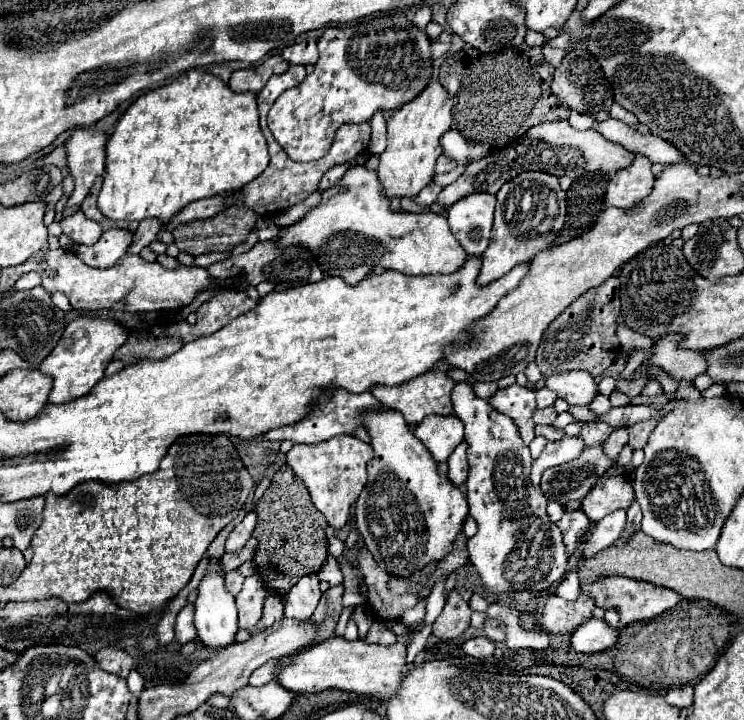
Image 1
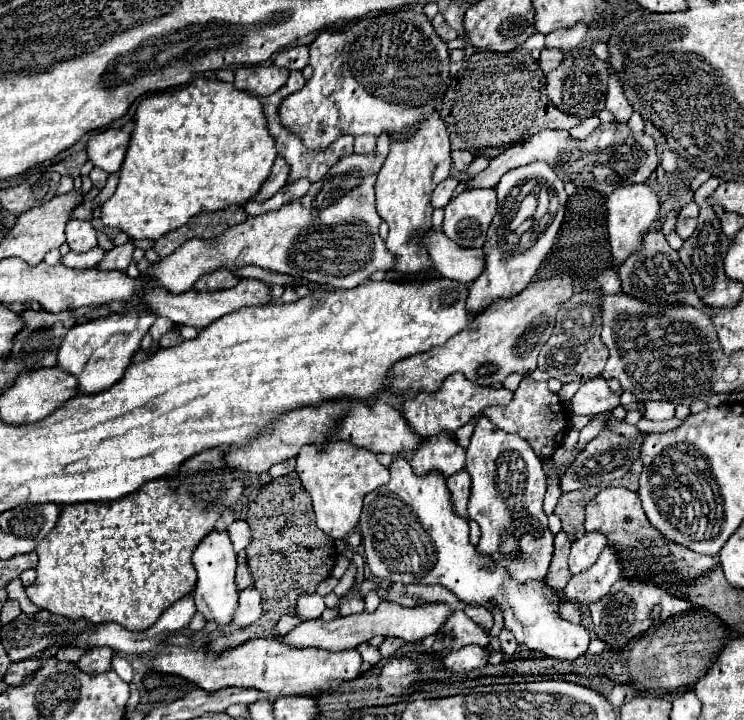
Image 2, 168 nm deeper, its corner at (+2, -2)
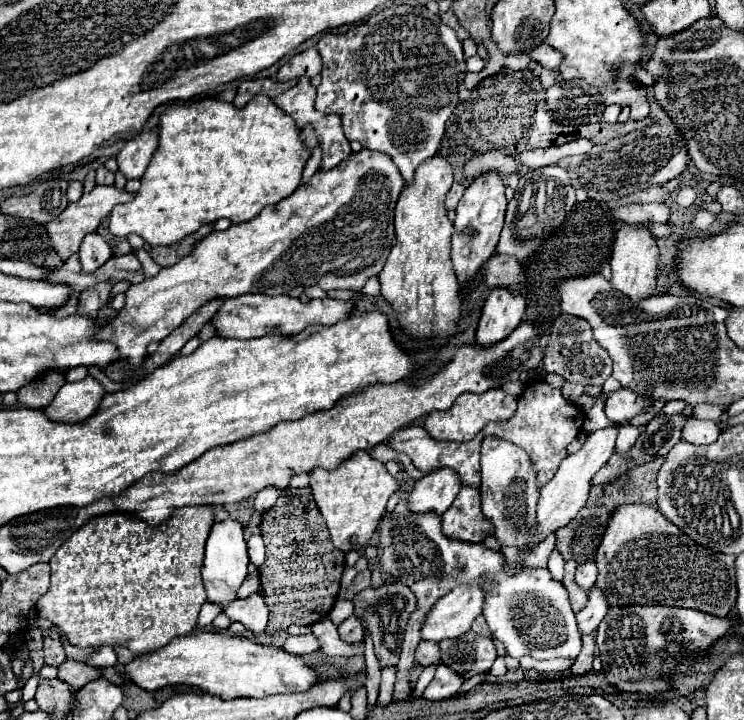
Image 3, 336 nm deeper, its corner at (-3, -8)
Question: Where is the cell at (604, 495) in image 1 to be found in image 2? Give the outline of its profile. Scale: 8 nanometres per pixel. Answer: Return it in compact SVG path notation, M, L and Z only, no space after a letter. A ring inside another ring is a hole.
M610 486L604 488L596 494L594 500L588 502L586 508L586 530L598 530L604 532L608 536L608 542L620 550L620 562L622 562L622 576L626 578L636 578L642 582L654 582L660 588L670 588L672 584L678 582L688 582L704 572L708 572L710 568L714 568L718 564L718 560L714 556L704 556L704 554L696 554L688 548L680 548L674 542L664 540L648 522L642 506L640 506L640 498L636 492L628 490L628 488L620 488L620 486Z

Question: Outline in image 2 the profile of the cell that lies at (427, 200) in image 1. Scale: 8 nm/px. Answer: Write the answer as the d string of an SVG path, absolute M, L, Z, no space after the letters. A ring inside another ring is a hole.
M454 176L446 178L444 182L440 182L440 184L436 186L436 190L432 192L432 206L434 206L434 208L444 208L444 206L450 202L450 198L452 198L458 182L460 182L460 180L454 178Z

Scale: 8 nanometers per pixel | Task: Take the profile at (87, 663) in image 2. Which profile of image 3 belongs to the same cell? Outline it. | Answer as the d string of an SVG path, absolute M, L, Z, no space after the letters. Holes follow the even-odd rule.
M67 660L59 666L59 680L69 684L73 690L79 690L87 682L93 682L99 678L99 668L91 668L85 662Z

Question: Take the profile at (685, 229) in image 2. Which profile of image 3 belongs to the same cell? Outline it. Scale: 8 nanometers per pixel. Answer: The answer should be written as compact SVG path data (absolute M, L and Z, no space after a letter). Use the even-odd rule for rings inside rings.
M701 210L701 212L695 214L693 230L695 230L695 232L703 232L703 230L707 230L713 222L715 222L715 214L709 212L709 210Z

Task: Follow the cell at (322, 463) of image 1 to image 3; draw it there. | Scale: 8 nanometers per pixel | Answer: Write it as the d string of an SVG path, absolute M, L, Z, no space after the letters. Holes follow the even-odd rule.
M357 452L347 458L337 470L315 468L311 472L311 492L323 514L335 548L343 552L363 552L375 534L381 516L385 514L387 500L397 492L399 482L387 472L385 464L373 460L367 452Z

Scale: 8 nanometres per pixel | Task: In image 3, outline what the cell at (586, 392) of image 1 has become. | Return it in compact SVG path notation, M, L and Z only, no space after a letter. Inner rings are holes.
M621 388L607 398L605 414L609 420L613 420L617 424L625 424L625 422L633 420L635 416L643 414L649 406L653 406L651 398L639 396L629 388Z

